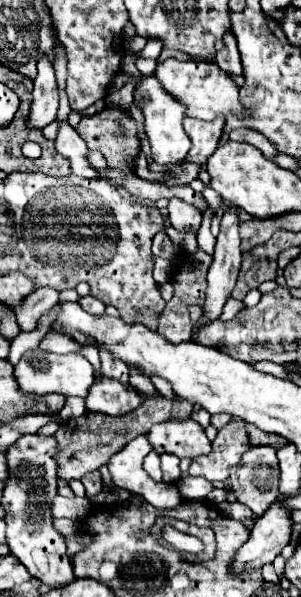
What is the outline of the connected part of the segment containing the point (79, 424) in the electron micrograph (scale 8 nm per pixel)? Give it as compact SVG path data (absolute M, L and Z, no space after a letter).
M159 395L153 399L145 399L145 403L141 407L137 407L135 411L131 411L127 415L113 417L113 415L87 411L79 419L69 419L69 421L61 423L59 431L55 433L55 439L59 443L59 455L55 455L57 479L65 481L65 483L69 483L73 479L81 479L83 475L107 465L111 455L121 451L129 441L133 441L139 435L147 435L151 425L155 425L159 421L169 421L169 419L187 419L187 417L191 417L191 411L193 411L193 405L183 403L183 399L169 401L163 395Z

